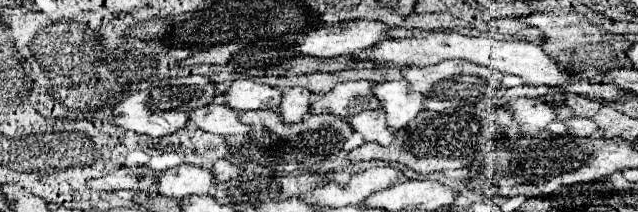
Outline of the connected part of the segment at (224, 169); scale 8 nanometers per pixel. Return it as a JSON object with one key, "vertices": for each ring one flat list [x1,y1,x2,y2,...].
{"vertices":[[217,160,217,162,213,164,211,172,215,174,217,182,227,182,227,180,231,180,231,178,235,178,235,176,239,174,239,168,233,166,233,164,229,164,227,160]]}

